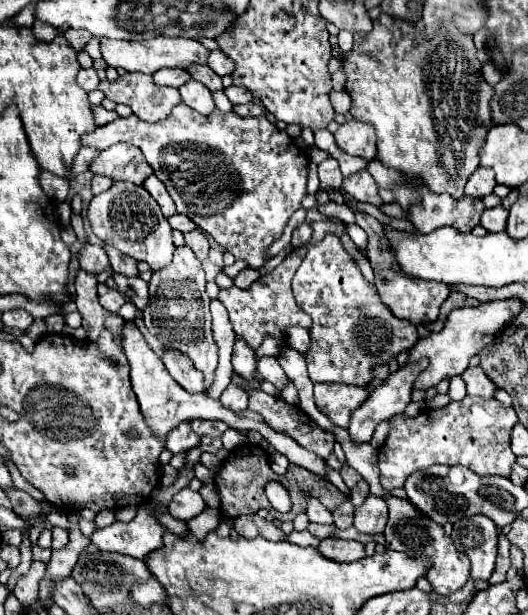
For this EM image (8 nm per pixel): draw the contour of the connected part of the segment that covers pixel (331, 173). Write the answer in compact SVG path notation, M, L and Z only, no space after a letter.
M327 157L323 163L319 163L319 179L321 179L319 191L341 189L343 177L341 177L341 171L339 171L339 163L333 157Z

